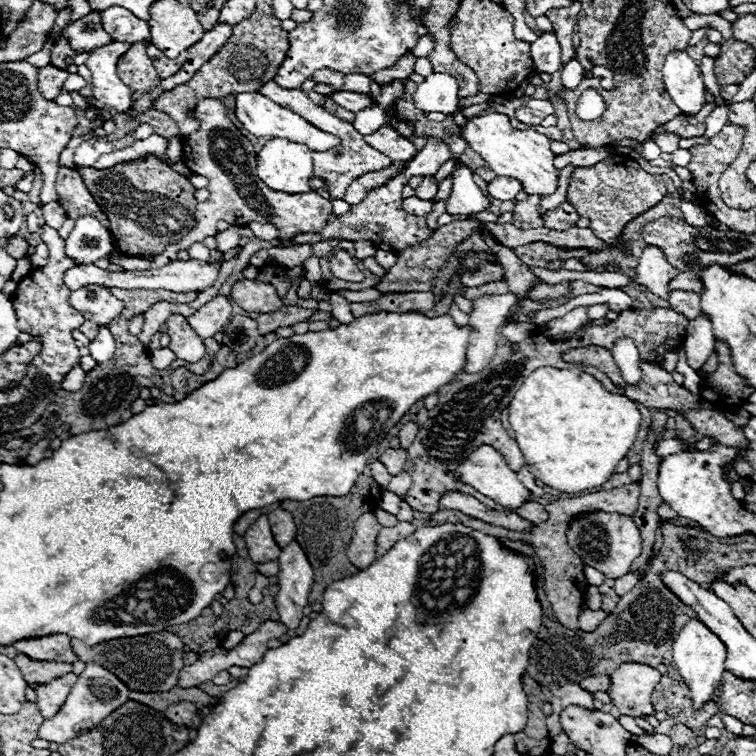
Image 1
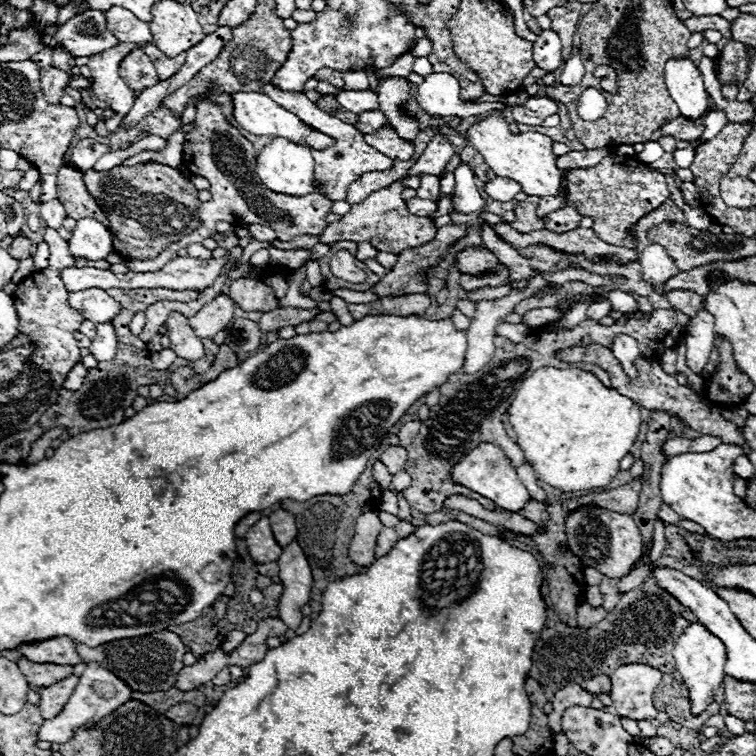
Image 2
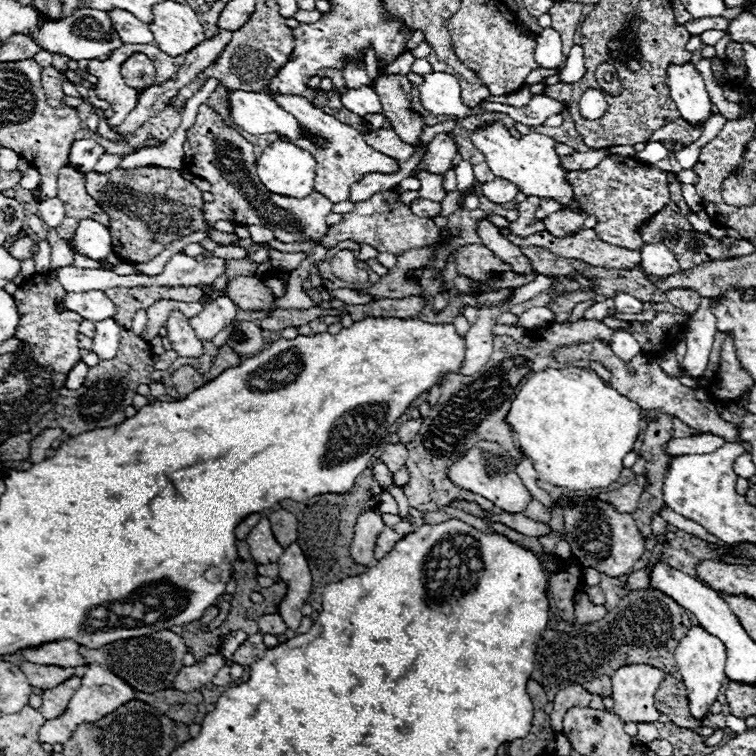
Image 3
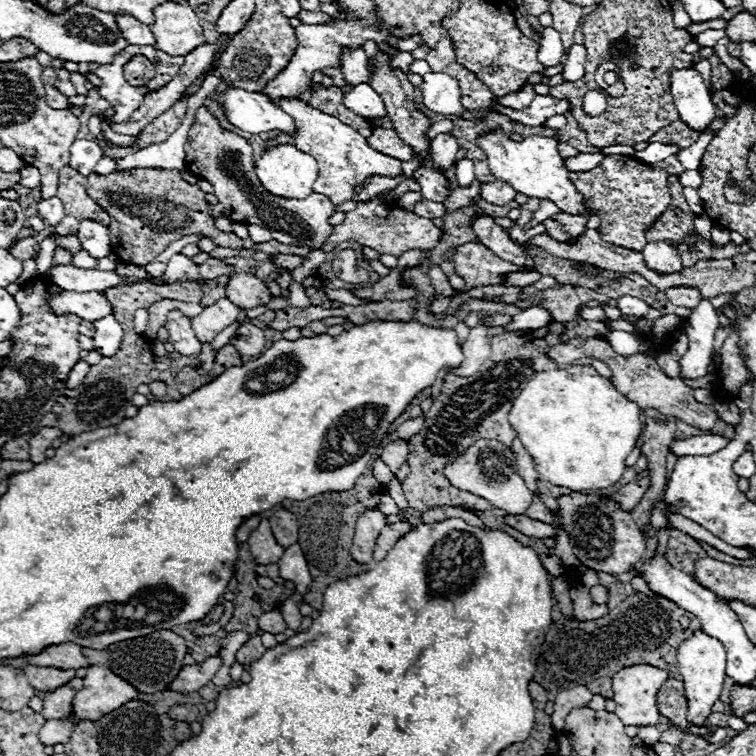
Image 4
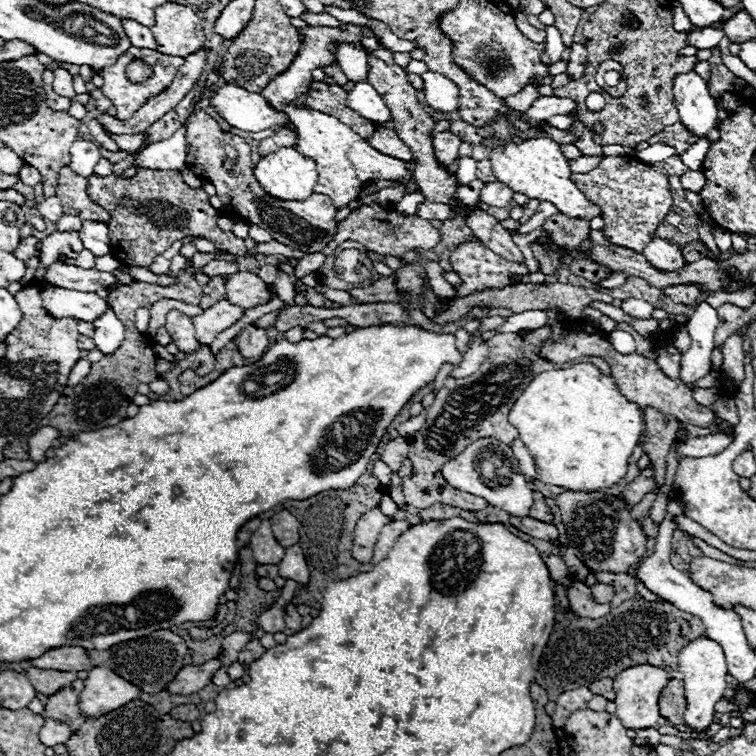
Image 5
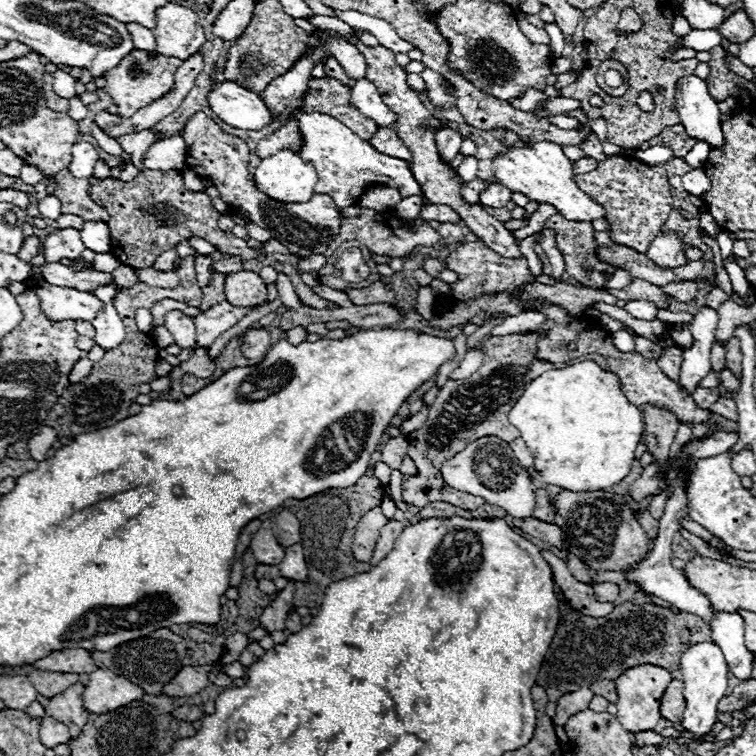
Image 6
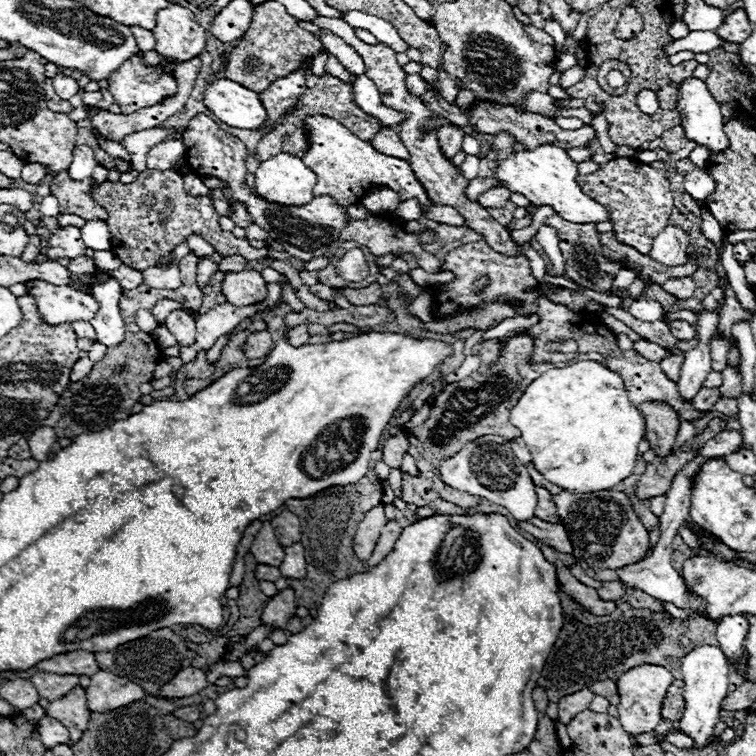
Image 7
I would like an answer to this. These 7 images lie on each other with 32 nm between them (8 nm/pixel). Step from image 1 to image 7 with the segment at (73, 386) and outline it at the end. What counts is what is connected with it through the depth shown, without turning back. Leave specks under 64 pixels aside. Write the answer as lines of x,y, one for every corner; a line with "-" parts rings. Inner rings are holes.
80,358
80,360
74,364
74,368
72,368
70,380
72,380
72,382
82,380
82,378
92,370
92,366
94,366
94,362
92,362
92,360
88,360
88,358

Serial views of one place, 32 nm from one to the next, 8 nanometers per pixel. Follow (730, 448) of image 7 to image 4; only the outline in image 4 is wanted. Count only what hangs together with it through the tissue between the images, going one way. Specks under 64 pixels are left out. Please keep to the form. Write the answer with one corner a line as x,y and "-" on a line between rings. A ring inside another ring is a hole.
708,434
708,436
692,436
686,440
674,440
670,450
676,456
710,456
718,450
722,450
730,440
720,434

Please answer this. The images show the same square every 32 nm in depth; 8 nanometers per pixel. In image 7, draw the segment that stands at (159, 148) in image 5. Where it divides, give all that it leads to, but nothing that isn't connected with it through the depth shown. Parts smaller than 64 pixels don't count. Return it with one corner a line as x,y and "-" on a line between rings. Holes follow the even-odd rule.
168,140
156,144
148,154
148,168
170,170
178,158
184,154
184,144
180,140

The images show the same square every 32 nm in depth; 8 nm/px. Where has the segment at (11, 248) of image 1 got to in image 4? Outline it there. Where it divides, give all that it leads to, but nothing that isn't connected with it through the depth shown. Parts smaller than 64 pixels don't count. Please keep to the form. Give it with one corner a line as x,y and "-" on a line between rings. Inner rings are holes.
28,236
24,240
18,240
18,244
10,250
18,260
28,260
28,258
34,258
36,256
36,248
38,248
38,242
36,238

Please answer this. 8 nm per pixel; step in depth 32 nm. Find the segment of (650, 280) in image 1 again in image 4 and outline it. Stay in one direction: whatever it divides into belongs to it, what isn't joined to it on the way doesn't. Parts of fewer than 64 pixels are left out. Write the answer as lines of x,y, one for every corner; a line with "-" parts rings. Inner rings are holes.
658,240
658,242
648,242
646,248
642,250
642,256
648,264
648,268
660,272
660,274
670,274
670,272
678,272
682,268
682,260
680,254
676,252
676,246

